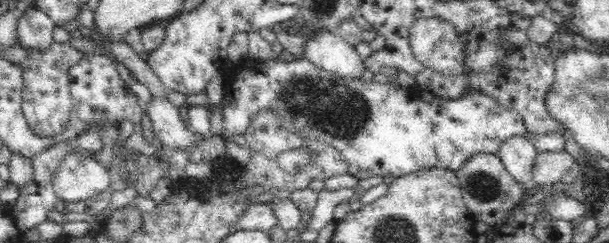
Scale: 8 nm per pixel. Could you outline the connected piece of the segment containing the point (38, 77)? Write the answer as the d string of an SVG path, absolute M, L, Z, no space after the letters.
M53 42L46 50L28 49L28 55L21 63L24 77L22 110L29 127L39 137L57 137L67 125L72 108L68 70L84 55L69 43Z

